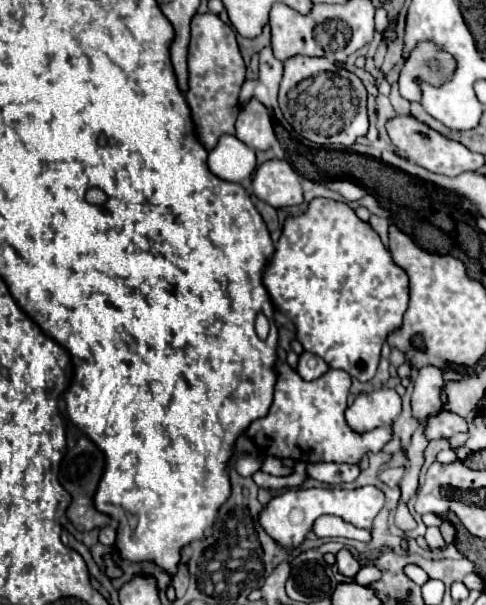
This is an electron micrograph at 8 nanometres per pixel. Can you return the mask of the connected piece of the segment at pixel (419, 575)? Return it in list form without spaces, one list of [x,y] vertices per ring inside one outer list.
[[[410,563],[410,565],[406,565],[406,575],[414,581],[414,583],[426,583],[428,581],[428,575],[426,575],[426,571],[422,569],[422,567],[418,567],[418,565],[414,565],[414,563]]]

